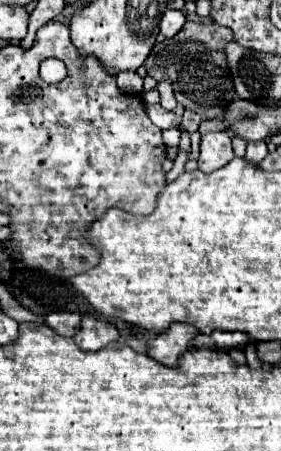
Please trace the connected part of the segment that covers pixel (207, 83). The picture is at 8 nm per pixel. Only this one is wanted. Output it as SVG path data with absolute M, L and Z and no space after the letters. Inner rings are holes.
M187 21L185 27L179 31L179 35L165 39L163 43L157 43L151 51L151 55L145 61L147 67L147 75L157 79L157 81L171 81L173 83L173 91L177 97L177 103L183 109L191 109L195 113L201 115L201 119L211 121L211 119L223 119L225 109L229 107L231 101L237 99L235 87L233 87L233 79L231 79L231 71L227 65L227 57L225 57L225 43L233 41L233 33L217 23L193 23Z

